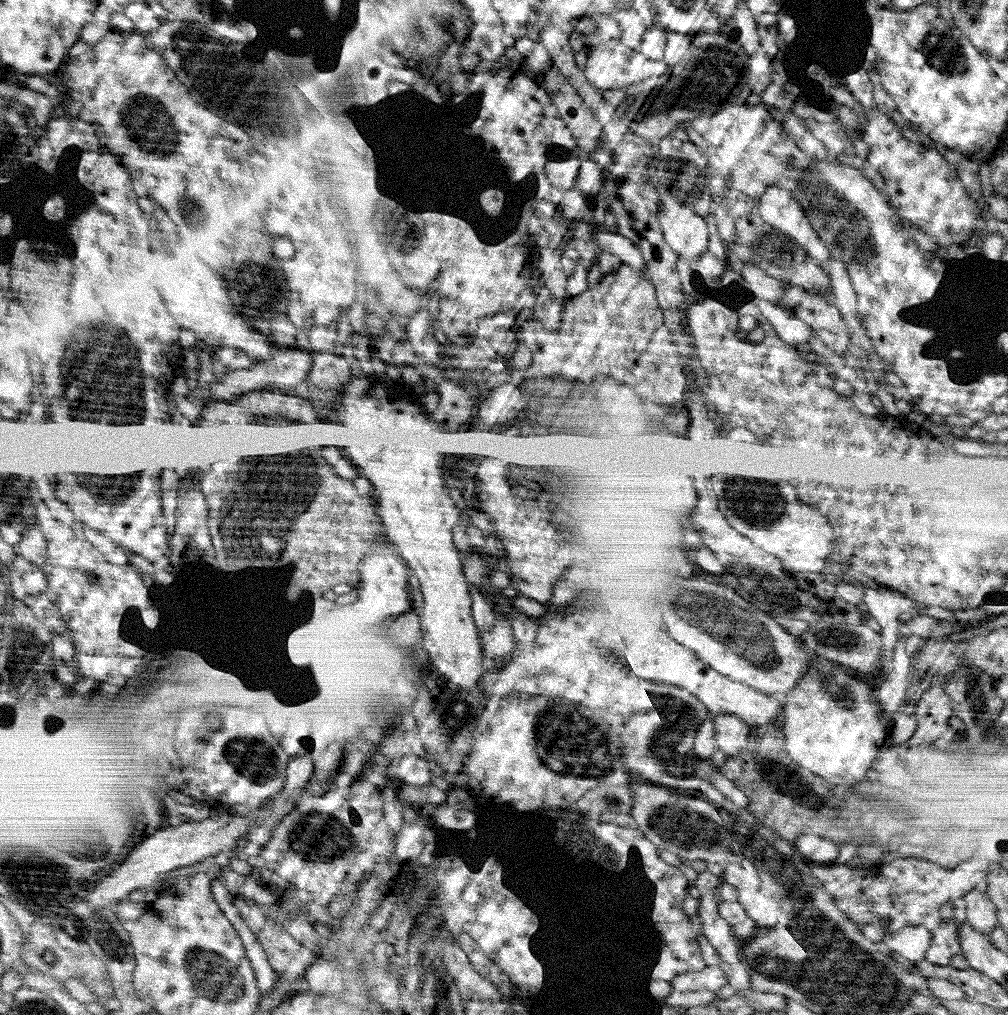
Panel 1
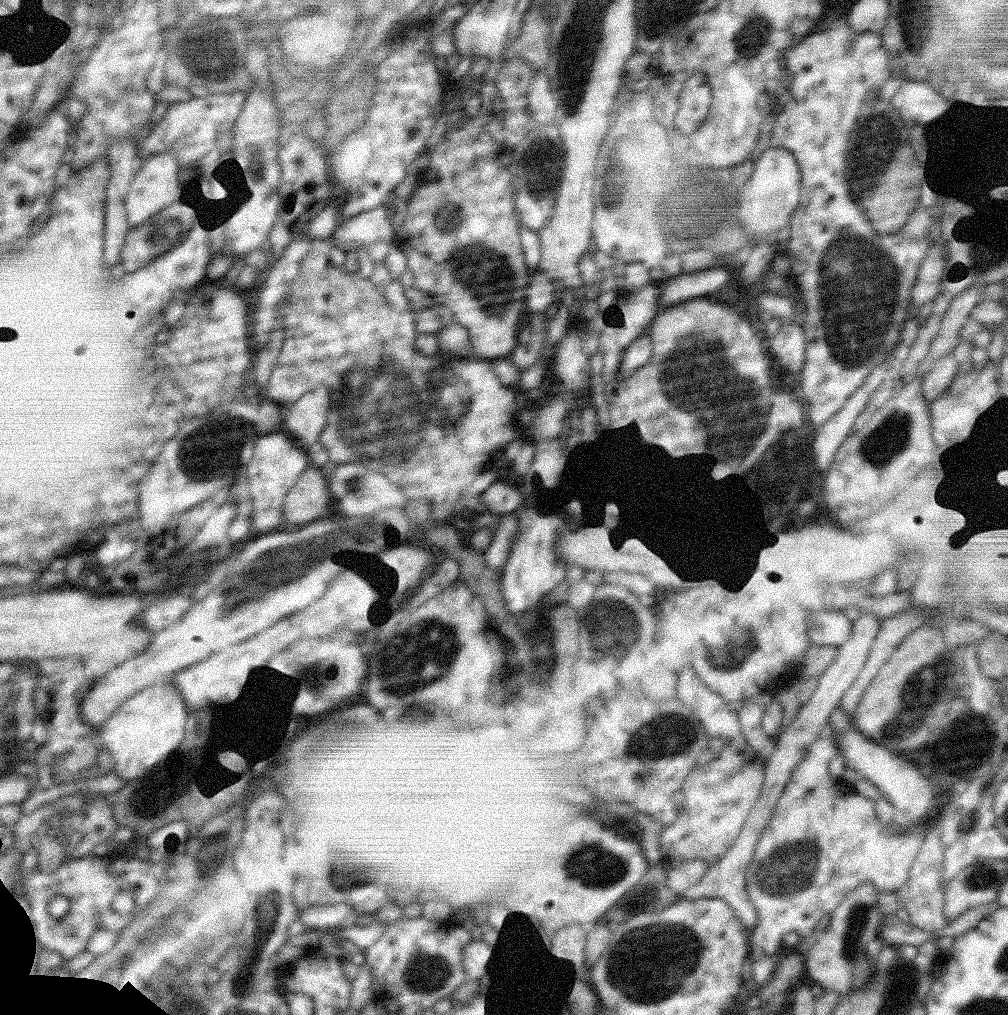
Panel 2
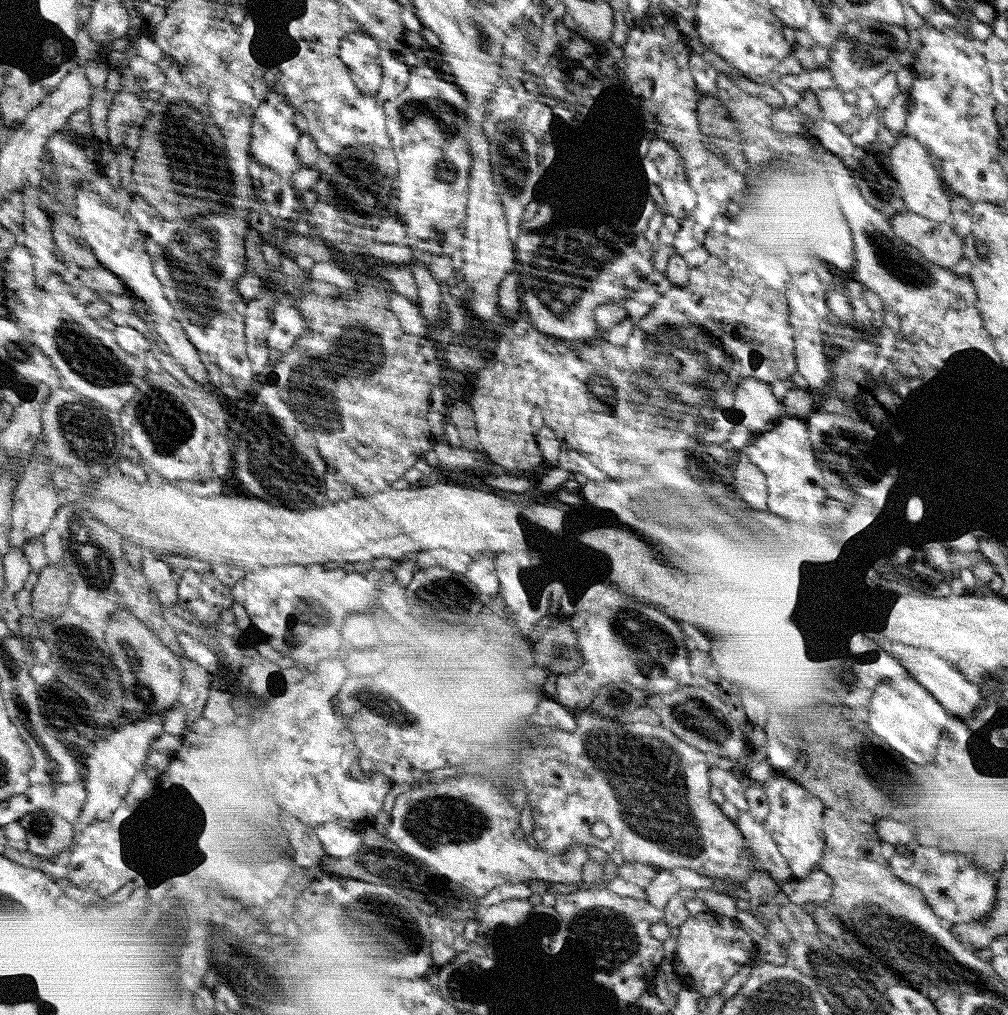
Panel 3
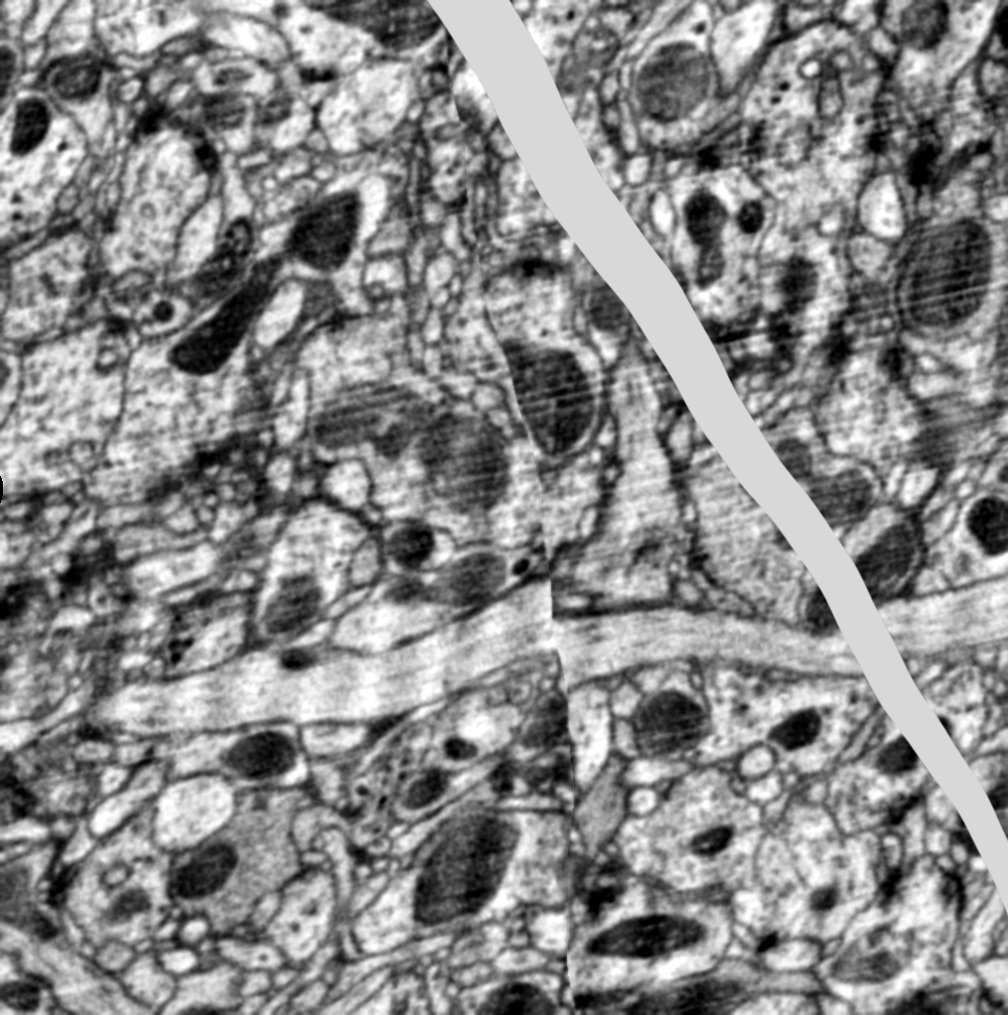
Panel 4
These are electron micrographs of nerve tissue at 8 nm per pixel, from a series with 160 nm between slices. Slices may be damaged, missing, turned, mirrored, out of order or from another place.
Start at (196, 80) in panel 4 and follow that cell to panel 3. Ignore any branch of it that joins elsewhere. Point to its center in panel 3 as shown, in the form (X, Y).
(858, 0)

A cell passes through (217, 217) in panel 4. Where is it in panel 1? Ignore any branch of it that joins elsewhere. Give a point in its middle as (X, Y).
(779, 206)

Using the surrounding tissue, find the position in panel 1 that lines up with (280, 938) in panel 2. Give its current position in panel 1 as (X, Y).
(731, 997)

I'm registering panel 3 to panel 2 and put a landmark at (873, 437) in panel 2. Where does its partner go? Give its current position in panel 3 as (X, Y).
(179, 409)

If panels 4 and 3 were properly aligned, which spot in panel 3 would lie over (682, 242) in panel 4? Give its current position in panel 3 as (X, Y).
(479, 148)

